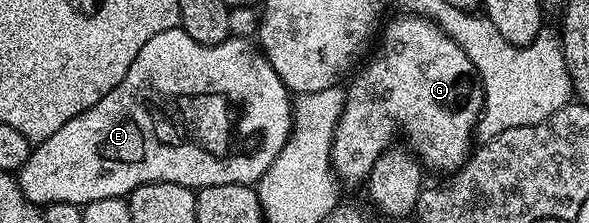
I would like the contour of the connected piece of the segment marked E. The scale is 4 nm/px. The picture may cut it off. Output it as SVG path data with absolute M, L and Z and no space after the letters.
M183 28L161 31L137 51L137 59L125 71L125 79L109 91L109 95L102 97L93 107L89 107L83 113L77 114L65 127L53 131L49 139L38 142L32 148L29 159L17 171L17 180L25 199L29 199L34 205L46 207L53 203L73 203L77 206L85 206L97 199L113 199L114 197L126 198L137 187L149 183L177 183L193 190L201 190L214 185L249 185L254 186L269 171L273 159L285 147L285 143L291 134L291 118L293 116L293 94L291 90L281 83L277 71L267 62L267 56L263 54L258 44L250 45L248 38L243 35L226 37L216 45L206 45L197 39L193 39Z

